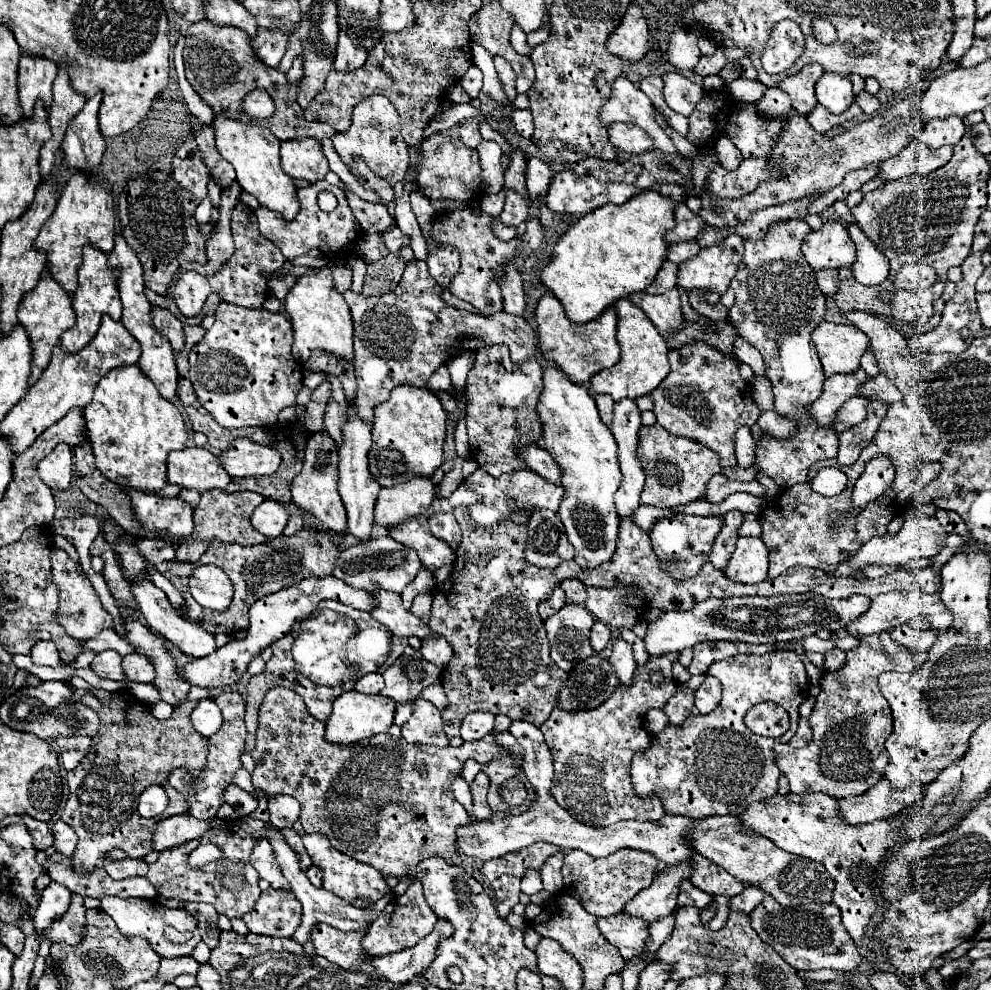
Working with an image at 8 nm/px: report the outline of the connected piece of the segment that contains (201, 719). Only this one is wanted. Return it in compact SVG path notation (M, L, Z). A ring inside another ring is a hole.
M200 701L198 707L192 711L192 725L198 733L202 733L204 737L214 735L220 725L222 725L222 711L218 709L218 705L214 701Z

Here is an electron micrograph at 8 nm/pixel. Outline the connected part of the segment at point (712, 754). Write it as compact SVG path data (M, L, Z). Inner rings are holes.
M774 651L766 655L732 655L728 659L716 661L710 665L708 675L716 677L722 683L724 695L720 705L708 715L688 717L678 729L668 725L664 731L650 735L650 747L638 751L632 759L630 779L636 797L658 797L668 815L684 815L690 819L702 819L710 815L738 815L750 803L764 801L776 795L778 791L778 767L774 763L774 745L772 737L758 737L744 725L744 713L762 701L778 703L790 715L790 729L784 733L784 743L790 741L798 729L798 709L802 701L810 695L810 681L800 657L794 651Z

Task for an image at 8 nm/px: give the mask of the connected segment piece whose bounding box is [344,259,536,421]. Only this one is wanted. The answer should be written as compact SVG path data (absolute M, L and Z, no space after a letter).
M420 259L406 265L402 281L392 293L384 293L380 297L364 297L354 291L344 293L354 317L354 367L358 379L356 413L364 421L374 419L374 407L386 401L394 387L424 387L434 369L452 361L460 353L476 351L484 345L506 343L514 363L534 357L536 335L524 317L504 311L482 317L446 305L440 295L442 287L434 281L434 277L430 277L426 261Z

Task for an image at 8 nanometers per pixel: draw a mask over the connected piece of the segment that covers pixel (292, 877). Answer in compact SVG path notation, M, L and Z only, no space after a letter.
M268 825L268 839L270 839L270 843L272 843L272 847L274 847L274 853L276 853L276 859L278 859L280 867L282 867L282 875L288 879L288 883L292 885L294 895L296 895L298 901L304 905L302 923L300 923L300 927L298 927L298 929L294 931L294 935L292 935L292 939L294 939L296 943L304 945L306 939L308 939L308 935L310 935L310 929L312 929L316 923L328 923L328 925L332 925L332 927L336 927L336 929L340 929L340 931L364 929L364 927L368 927L370 921L374 921L374 919L378 917L378 913L386 907L386 903L390 903L392 897L386 895L386 897L382 897L372 909L356 909L356 907L350 905L348 901L342 901L338 895L326 891L324 887L316 889L316 887L308 881L306 873L300 869L300 865L298 865L298 855L288 847L288 843L284 841L284 837L282 837L282 835L278 833L278 829L274 829L272 825Z

